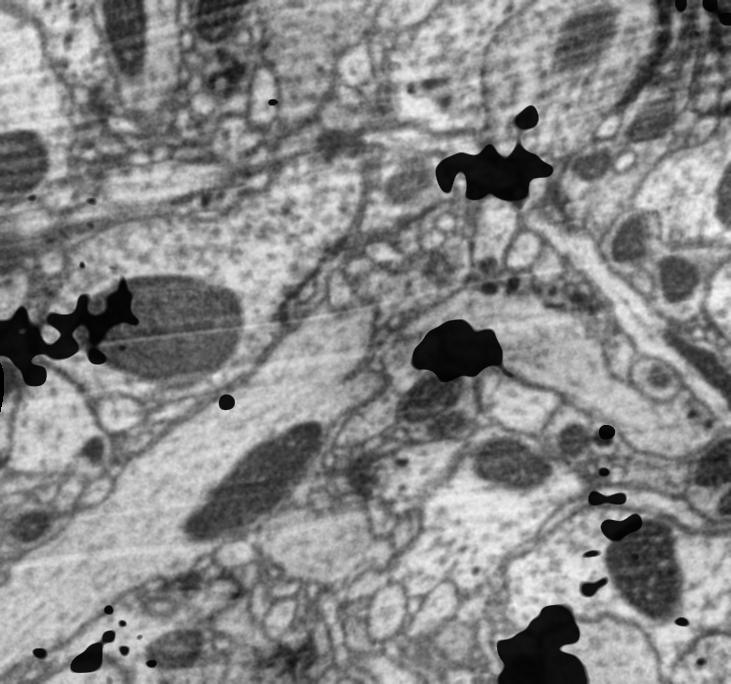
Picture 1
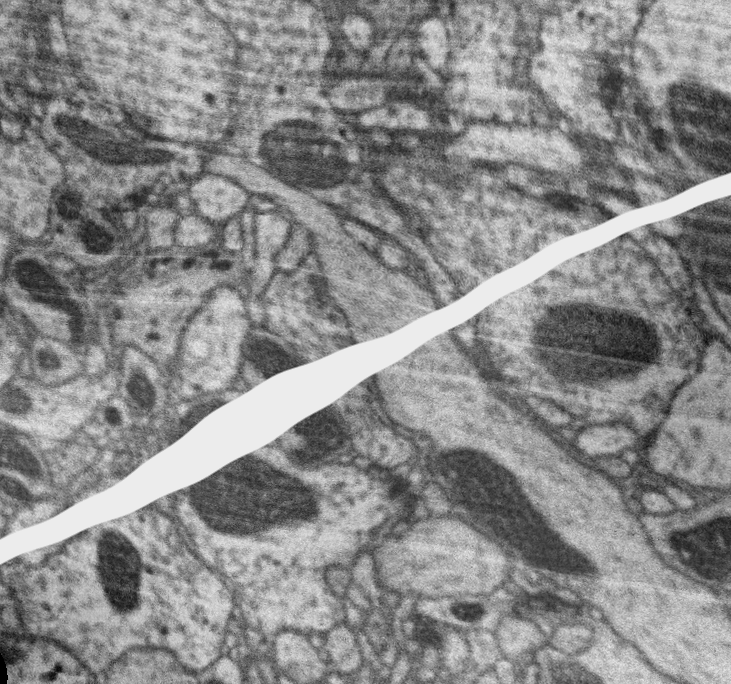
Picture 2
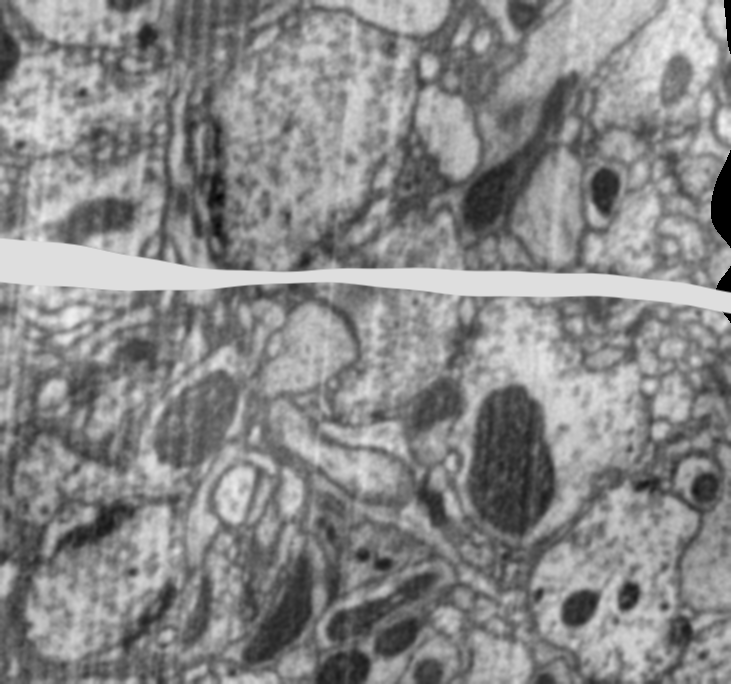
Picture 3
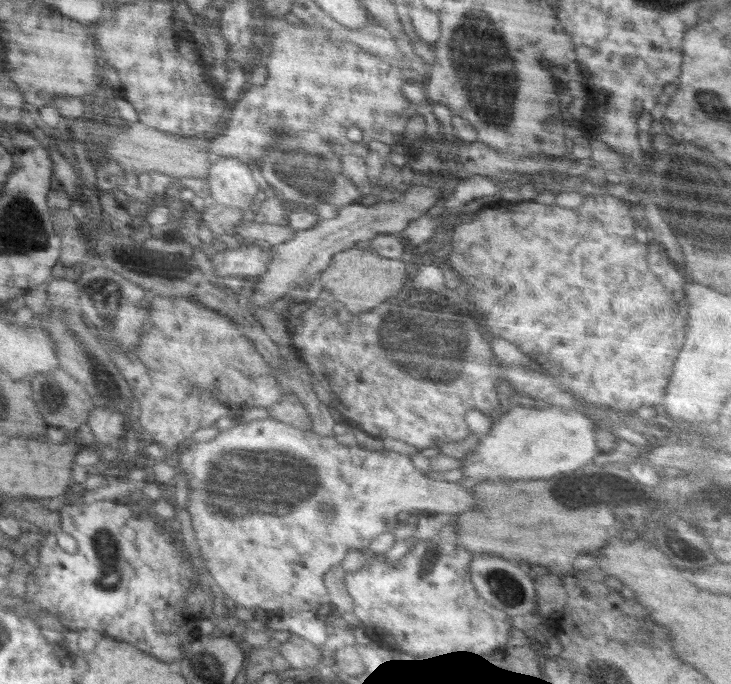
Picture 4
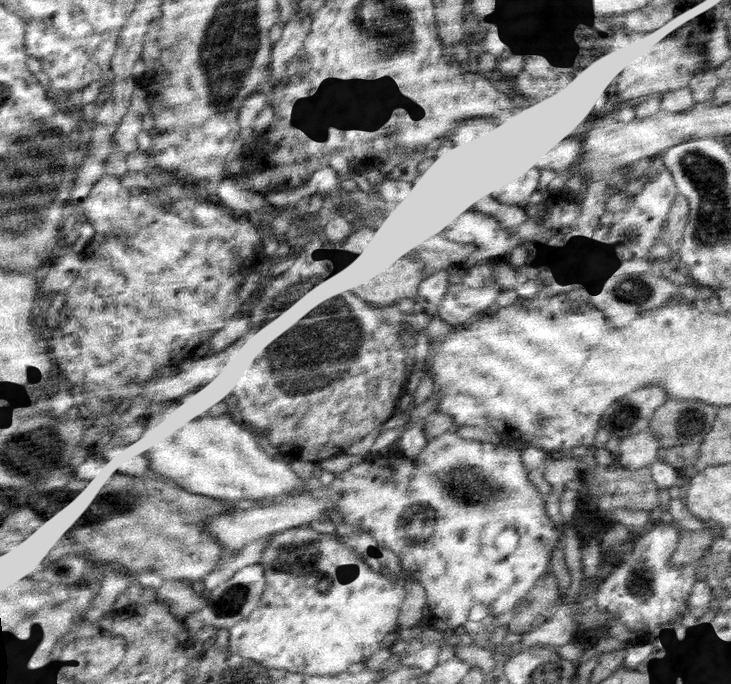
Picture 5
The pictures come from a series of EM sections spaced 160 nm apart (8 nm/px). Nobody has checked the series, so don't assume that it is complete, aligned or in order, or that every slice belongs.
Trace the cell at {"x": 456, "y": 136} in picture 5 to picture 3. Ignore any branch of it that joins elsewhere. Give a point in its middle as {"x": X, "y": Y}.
{"x": 231, "y": 496}

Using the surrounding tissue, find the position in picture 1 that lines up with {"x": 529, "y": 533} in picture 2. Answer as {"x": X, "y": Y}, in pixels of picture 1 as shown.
{"x": 209, "y": 513}

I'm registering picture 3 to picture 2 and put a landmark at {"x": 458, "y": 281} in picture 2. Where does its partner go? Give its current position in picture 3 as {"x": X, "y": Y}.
{"x": 298, "y": 258}

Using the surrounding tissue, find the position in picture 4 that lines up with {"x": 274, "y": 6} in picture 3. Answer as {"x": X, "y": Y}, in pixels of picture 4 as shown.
{"x": 693, "y": 273}

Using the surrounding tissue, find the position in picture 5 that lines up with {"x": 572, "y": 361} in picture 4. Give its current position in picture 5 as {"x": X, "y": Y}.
{"x": 156, "y": 361}

